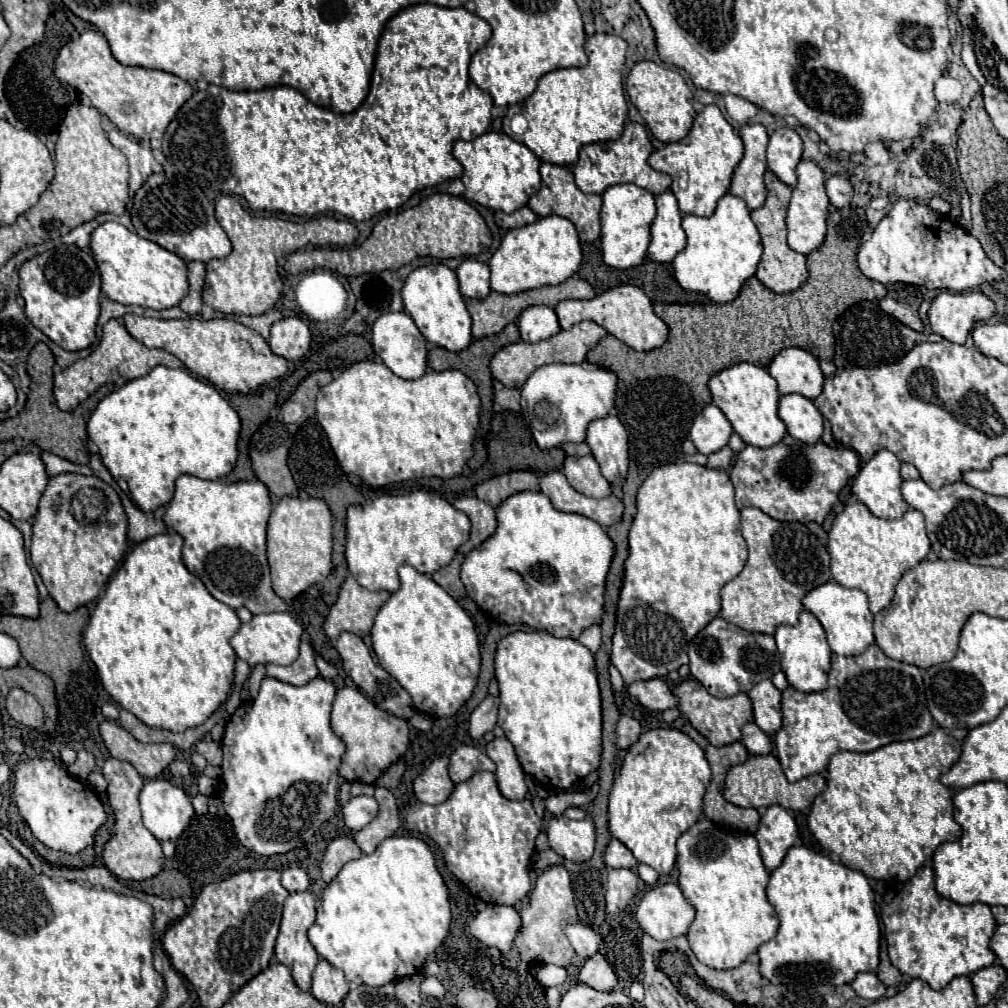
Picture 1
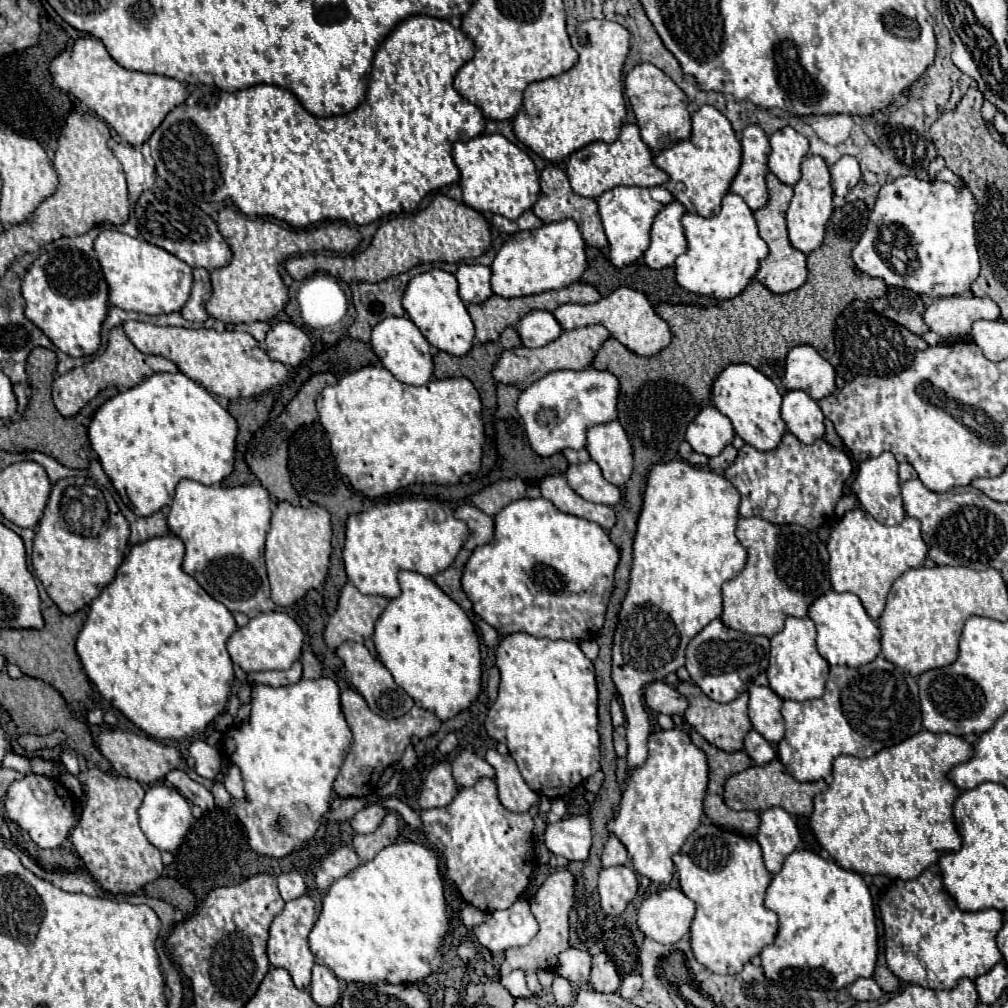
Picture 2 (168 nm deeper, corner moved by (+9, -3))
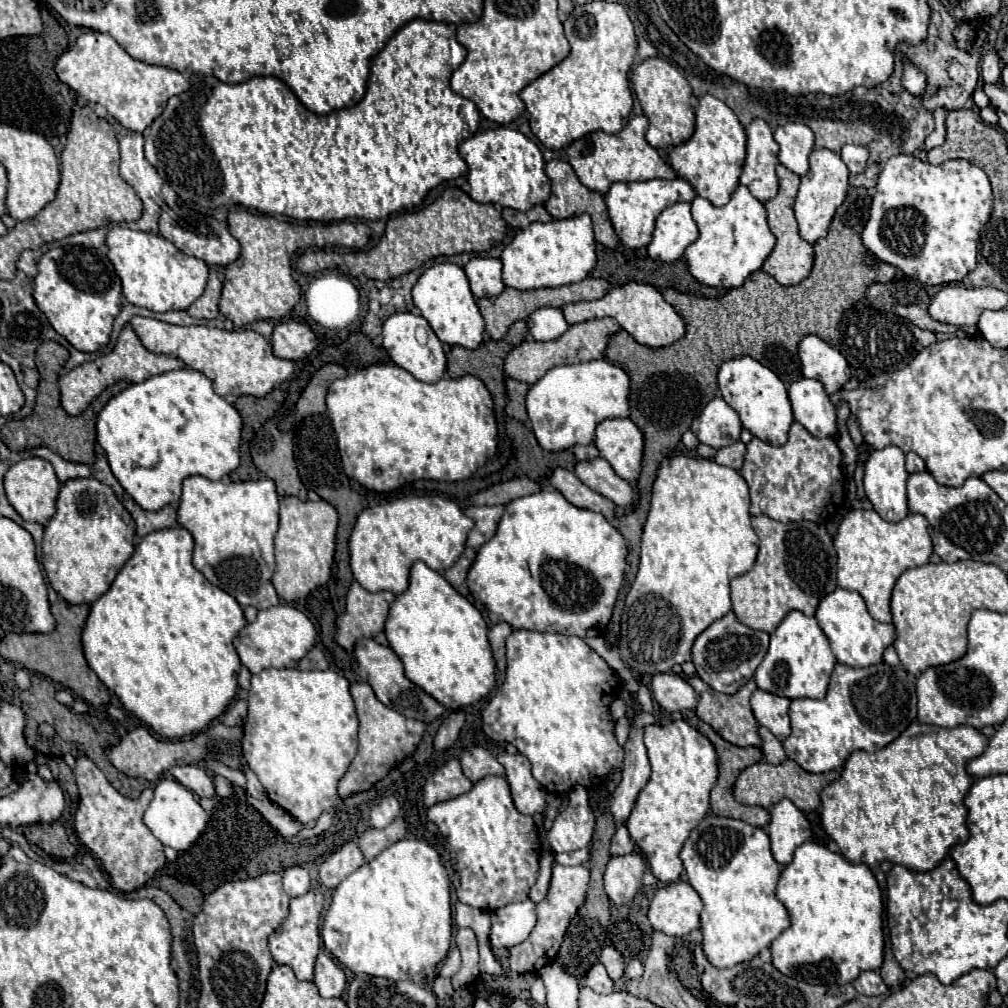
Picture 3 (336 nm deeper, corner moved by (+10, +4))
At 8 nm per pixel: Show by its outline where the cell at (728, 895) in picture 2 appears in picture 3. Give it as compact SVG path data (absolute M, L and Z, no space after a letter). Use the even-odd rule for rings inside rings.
M707 814L699 826L687 838L681 860L685 872L689 876L689 884L701 896L705 908L701 912L701 930L703 930L703 952L707 960L717 968L731 968L739 962L747 962L757 956L763 948L769 948L771 942L791 926L787 908L775 896L777 880L781 874L781 866L775 862L769 836L755 826L749 826L743 820L721 818L715 814Z

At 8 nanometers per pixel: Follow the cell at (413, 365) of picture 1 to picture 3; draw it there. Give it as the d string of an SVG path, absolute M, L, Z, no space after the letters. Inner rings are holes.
M411 312L389 316L383 324L383 346L397 366L405 368L421 382L437 382L445 376L447 356L445 356L443 344L423 316L417 316Z

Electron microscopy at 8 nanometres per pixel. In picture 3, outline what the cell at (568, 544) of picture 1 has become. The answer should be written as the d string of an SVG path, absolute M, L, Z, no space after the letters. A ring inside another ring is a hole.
M541 490L505 506L495 536L477 550L467 586L473 598L487 608L493 624L507 622L513 628L573 634L579 638L601 636L611 620L619 588L623 586L625 558L625 538L601 514L569 504L559 490Z

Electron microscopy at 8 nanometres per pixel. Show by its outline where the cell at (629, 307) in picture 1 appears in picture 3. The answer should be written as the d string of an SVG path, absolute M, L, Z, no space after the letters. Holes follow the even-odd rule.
M629 282L625 286L613 288L607 296L591 302L575 302L563 306L563 316L567 324L579 324L587 322L593 318L605 318L611 316L615 318L621 328L625 328L639 344L651 346L651 348L661 348L661 346L671 346L685 334L685 322L683 318L675 312L671 304L667 304L661 296L661 292L649 284L639 284L639 282Z

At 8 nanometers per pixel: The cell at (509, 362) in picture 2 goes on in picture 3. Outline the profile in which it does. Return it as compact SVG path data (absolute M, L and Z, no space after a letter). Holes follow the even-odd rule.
M597 318L597 320L587 320L581 324L569 326L569 330L551 342L535 342L535 340L525 340L517 348L509 352L505 358L505 374L527 382L535 384L547 370L561 366L561 364L577 364L577 362L589 362L589 360L599 360L605 356L605 348L609 344L609 338L617 332L617 320L615 318Z

